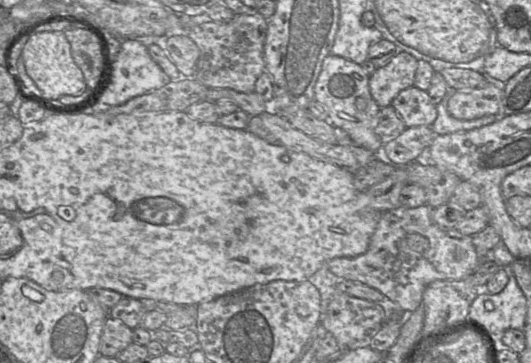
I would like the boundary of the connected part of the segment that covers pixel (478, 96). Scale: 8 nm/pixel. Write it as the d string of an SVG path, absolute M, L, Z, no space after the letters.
M488 75L483 76L485 76L487 83L489 83L484 88L457 90L457 92L453 93L450 97L448 101L448 111L454 118L459 120L474 120L486 115L495 115L499 113L505 83L491 78Z

